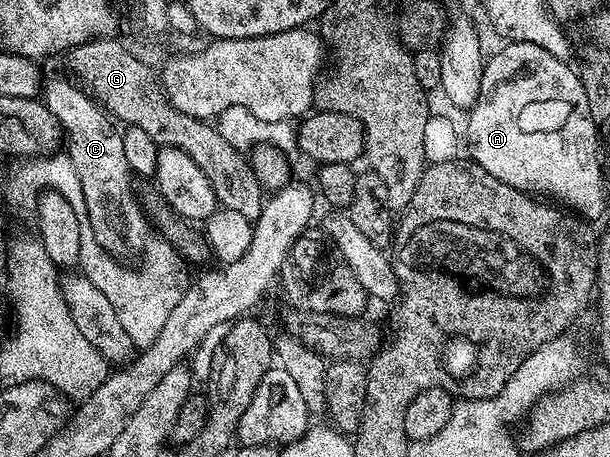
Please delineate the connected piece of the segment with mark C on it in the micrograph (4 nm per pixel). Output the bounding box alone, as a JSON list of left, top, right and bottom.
[41,78,149,260]

